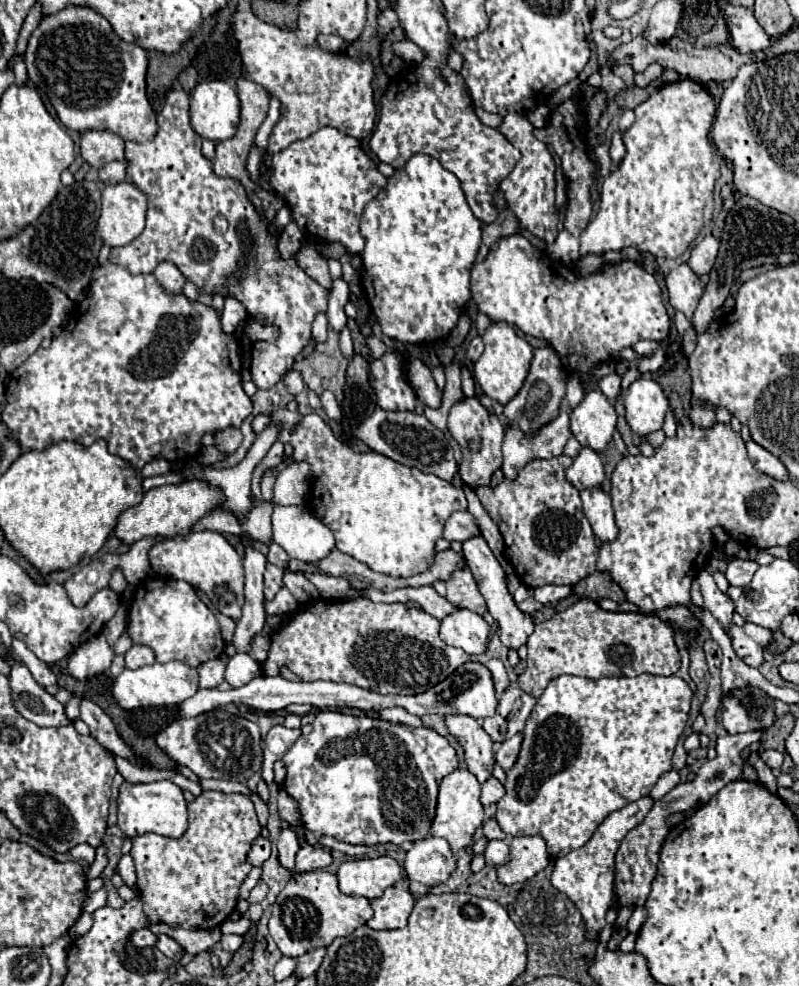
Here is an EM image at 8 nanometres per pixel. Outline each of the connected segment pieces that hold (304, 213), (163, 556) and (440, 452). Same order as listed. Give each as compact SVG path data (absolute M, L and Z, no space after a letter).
M272 97L268 117L254 139L254 147L262 151L262 167L266 169L270 187L284 199L286 207L292 211L292 221L306 237L336 241L344 245L348 253L358 255L364 249L364 239L358 231L362 209L382 187L386 187L388 179L364 153L360 141L336 127L322 127L310 137L294 141L284 151L268 153L268 135L272 133L278 115L280 103Z
M190 531L174 539L160 539L148 551L150 565L156 573L168 579L182 579L192 587L202 589L210 601L234 621L242 615L244 603L244 565L236 549L216 531Z
M378 407L370 419L352 427L352 433L372 451L382 453L406 467L416 467L418 471L432 473L444 481L452 481L458 473L458 463L454 459L448 437L440 429L436 429L424 415L418 415L414 411L386 411Z

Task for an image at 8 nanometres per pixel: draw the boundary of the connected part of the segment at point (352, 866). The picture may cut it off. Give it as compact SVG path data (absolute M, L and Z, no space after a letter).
M382 855L374 859L366 857L344 861L336 875L342 893L376 899L384 893L384 889L400 881L402 867L390 855Z

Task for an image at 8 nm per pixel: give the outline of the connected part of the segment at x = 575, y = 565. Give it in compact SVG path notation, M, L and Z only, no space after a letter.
M566 455L534 459L518 471L516 479L504 479L496 487L486 485L474 489L502 533L516 575L532 589L546 583L574 585L590 575L590 571L596 571L596 537L582 513L578 489L564 477L566 467L570 467L570 457Z

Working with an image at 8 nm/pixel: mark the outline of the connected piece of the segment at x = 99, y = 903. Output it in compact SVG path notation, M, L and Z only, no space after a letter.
M100 889L100 891L96 891L96 893L88 893L88 897L86 897L84 905L82 905L82 911L94 913L96 909L100 909L100 907L104 907L104 905L106 905L106 891Z

